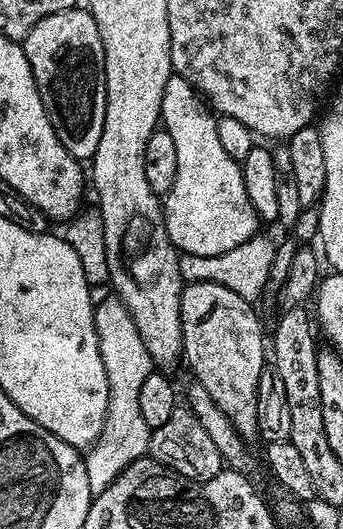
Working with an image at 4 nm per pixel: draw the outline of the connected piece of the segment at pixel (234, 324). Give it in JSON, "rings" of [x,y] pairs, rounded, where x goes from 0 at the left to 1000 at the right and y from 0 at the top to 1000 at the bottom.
{"rings":[[[554,531],[536,541],[528,561],[531,664],[534,682],[563,703],[560,718],[603,737],[627,769],[662,784],[720,837],[752,832],[746,800],[749,733],[758,709],[778,694],[778,637],[761,631],[761,607],[741,578],[708,558],[685,558],[673,543],[601,531]]]}

